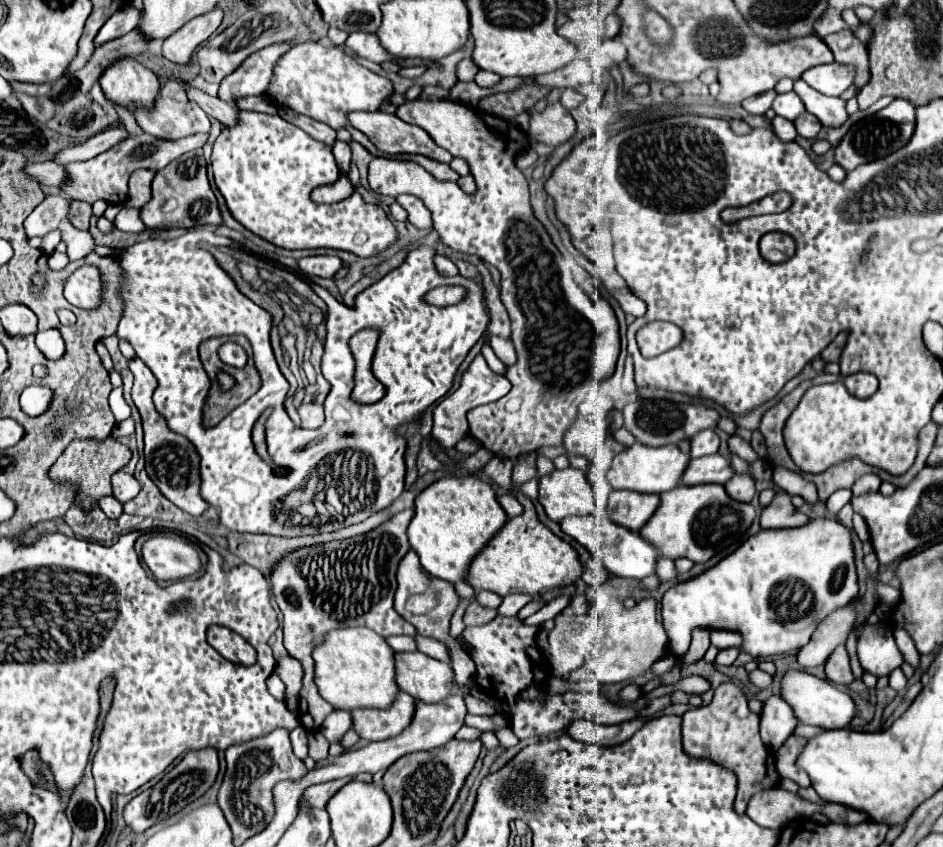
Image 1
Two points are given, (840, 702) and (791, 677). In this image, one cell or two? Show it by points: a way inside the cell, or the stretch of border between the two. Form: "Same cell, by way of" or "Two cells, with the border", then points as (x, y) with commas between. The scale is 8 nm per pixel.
Same cell, by way of (817, 700)

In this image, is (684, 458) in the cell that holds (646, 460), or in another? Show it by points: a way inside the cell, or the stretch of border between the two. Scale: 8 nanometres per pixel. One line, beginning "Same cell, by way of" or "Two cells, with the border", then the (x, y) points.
Same cell, by way of (665, 467)

